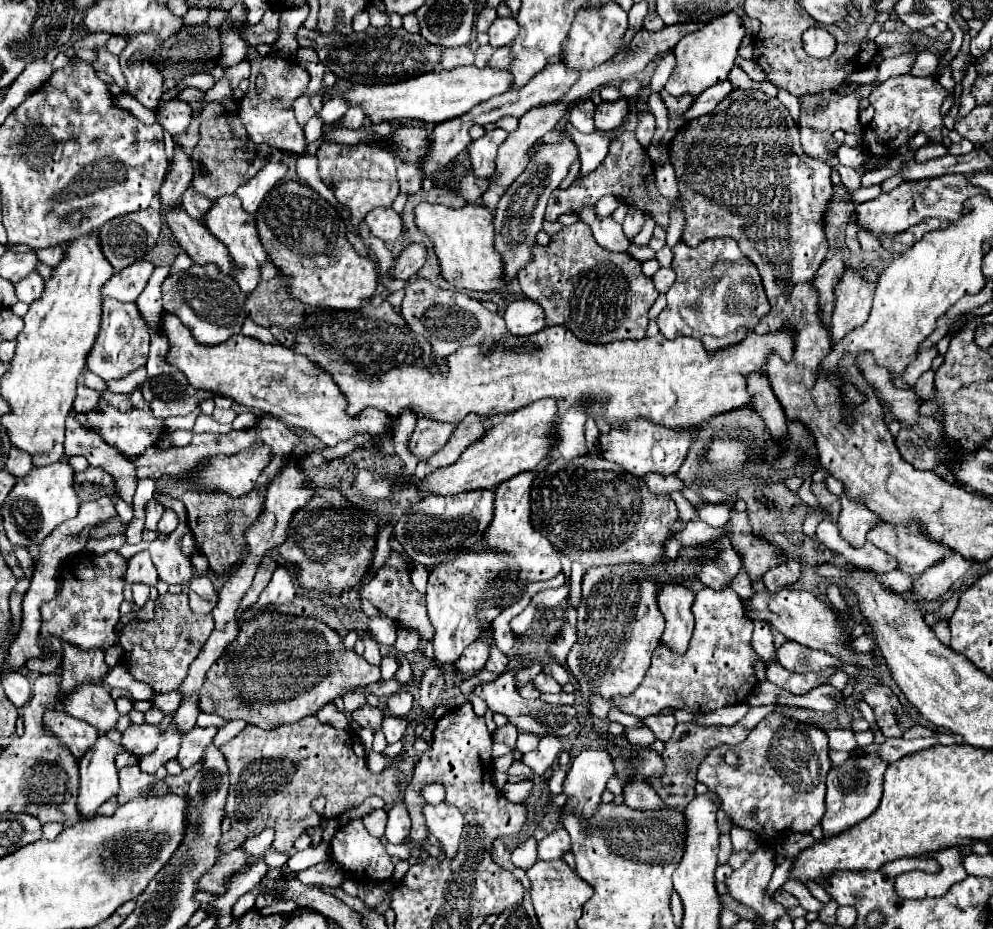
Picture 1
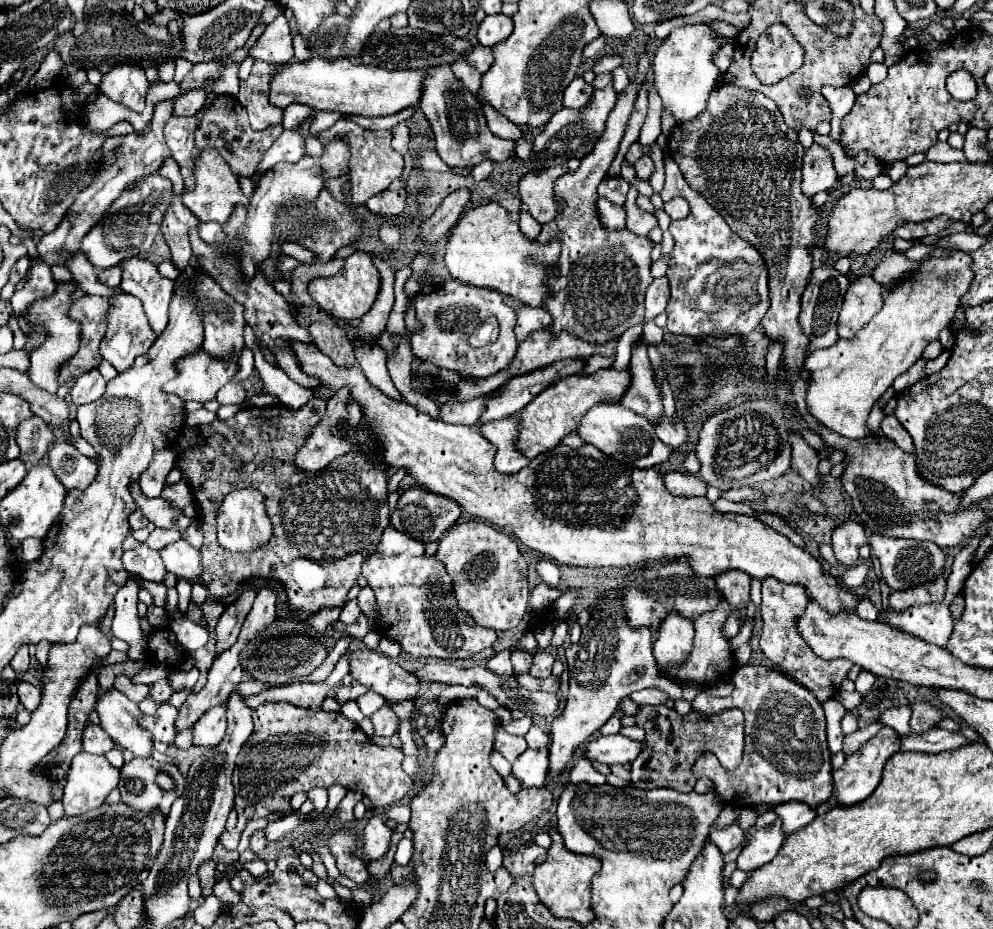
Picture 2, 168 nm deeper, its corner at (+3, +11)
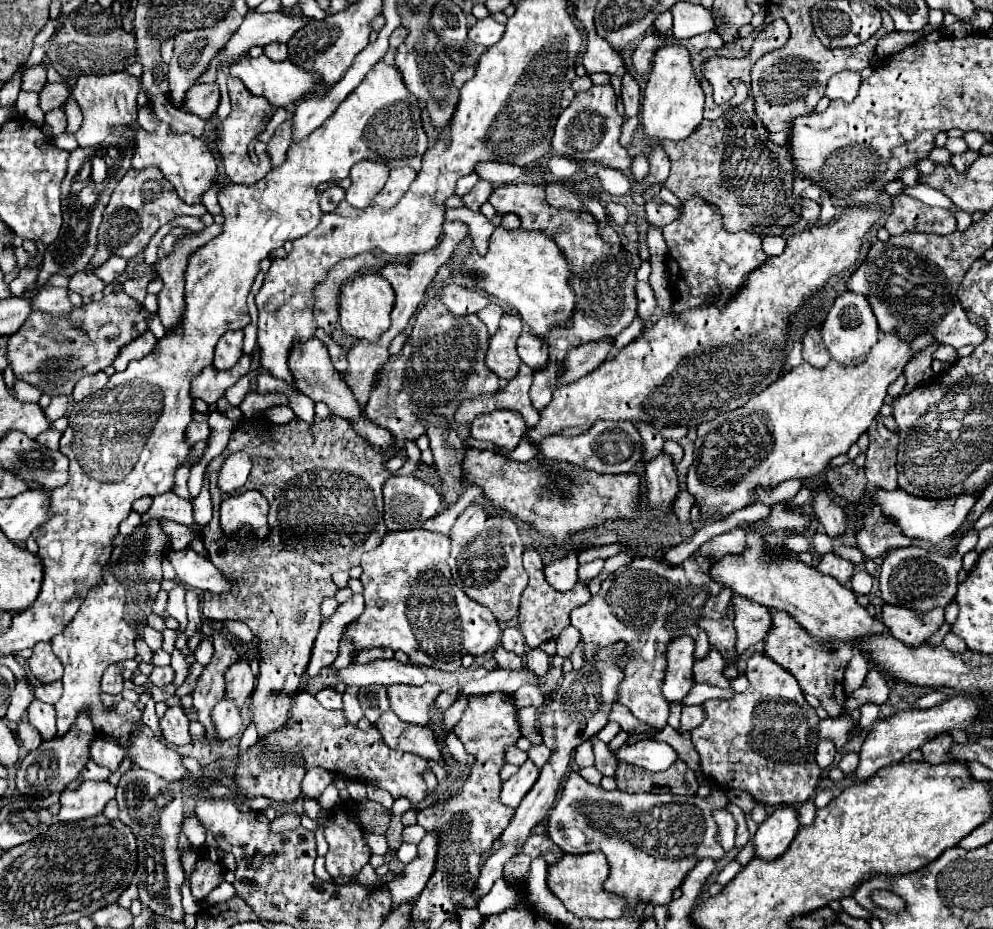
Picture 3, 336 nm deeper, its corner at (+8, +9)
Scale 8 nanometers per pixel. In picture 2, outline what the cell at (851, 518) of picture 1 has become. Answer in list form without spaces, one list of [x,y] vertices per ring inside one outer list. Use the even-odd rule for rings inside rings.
[[[847,520],[845,524],[837,526],[833,532],[833,552],[839,566],[855,566],[859,560],[859,548],[867,544],[867,534],[863,524]]]

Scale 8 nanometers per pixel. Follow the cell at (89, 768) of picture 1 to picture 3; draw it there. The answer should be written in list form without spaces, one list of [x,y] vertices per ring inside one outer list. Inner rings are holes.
[[[80,778],[80,786],[76,790],[66,788],[60,794],[60,822],[82,820],[96,816],[104,810],[106,802],[112,800],[116,788],[108,780],[84,780]]]

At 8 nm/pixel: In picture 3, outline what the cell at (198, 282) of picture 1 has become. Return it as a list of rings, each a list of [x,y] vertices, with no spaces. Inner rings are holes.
[[[226,332],[216,344],[214,350],[214,368],[228,370],[232,368],[242,356],[242,332]]]

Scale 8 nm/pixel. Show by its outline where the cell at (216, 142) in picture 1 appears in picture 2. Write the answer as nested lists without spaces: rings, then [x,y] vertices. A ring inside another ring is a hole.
[[[217,96],[217,98],[213,98],[213,100],[203,108],[201,124],[199,124],[197,134],[195,134],[195,146],[197,146],[197,148],[205,148],[205,146],[221,148],[221,156],[227,160],[227,164],[231,164],[231,170],[233,170],[237,176],[253,178],[259,162],[263,160],[263,154],[265,154],[267,148],[277,140],[277,136],[279,136],[281,132],[283,132],[283,126],[281,126],[281,124],[271,126],[271,128],[265,128],[263,132],[251,130],[249,120],[247,120],[247,112],[245,112],[245,108],[239,104],[239,100],[235,100],[233,96]]]

